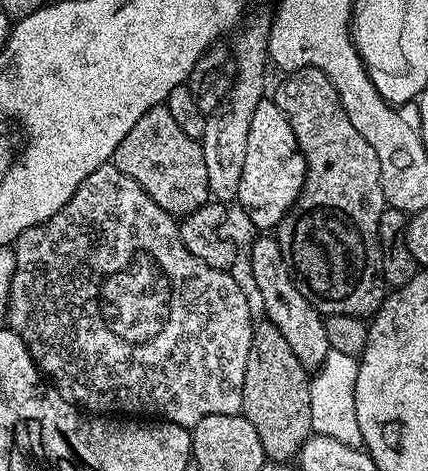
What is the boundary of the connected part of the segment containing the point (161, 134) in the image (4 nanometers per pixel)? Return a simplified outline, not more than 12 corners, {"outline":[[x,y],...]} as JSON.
{"outline":[[164,106],[112,163],[175,218],[211,199],[201,143]]}

